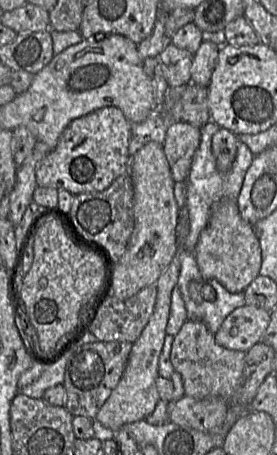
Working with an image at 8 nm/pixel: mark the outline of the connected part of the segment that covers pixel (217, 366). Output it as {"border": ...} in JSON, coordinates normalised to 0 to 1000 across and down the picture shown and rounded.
{"border":[[[675,701],[625,741],[614,791],[632,818],[653,824],[668,870],[798,873],[830,881],[874,844],[888,776],[794,760],[733,708]]]}

